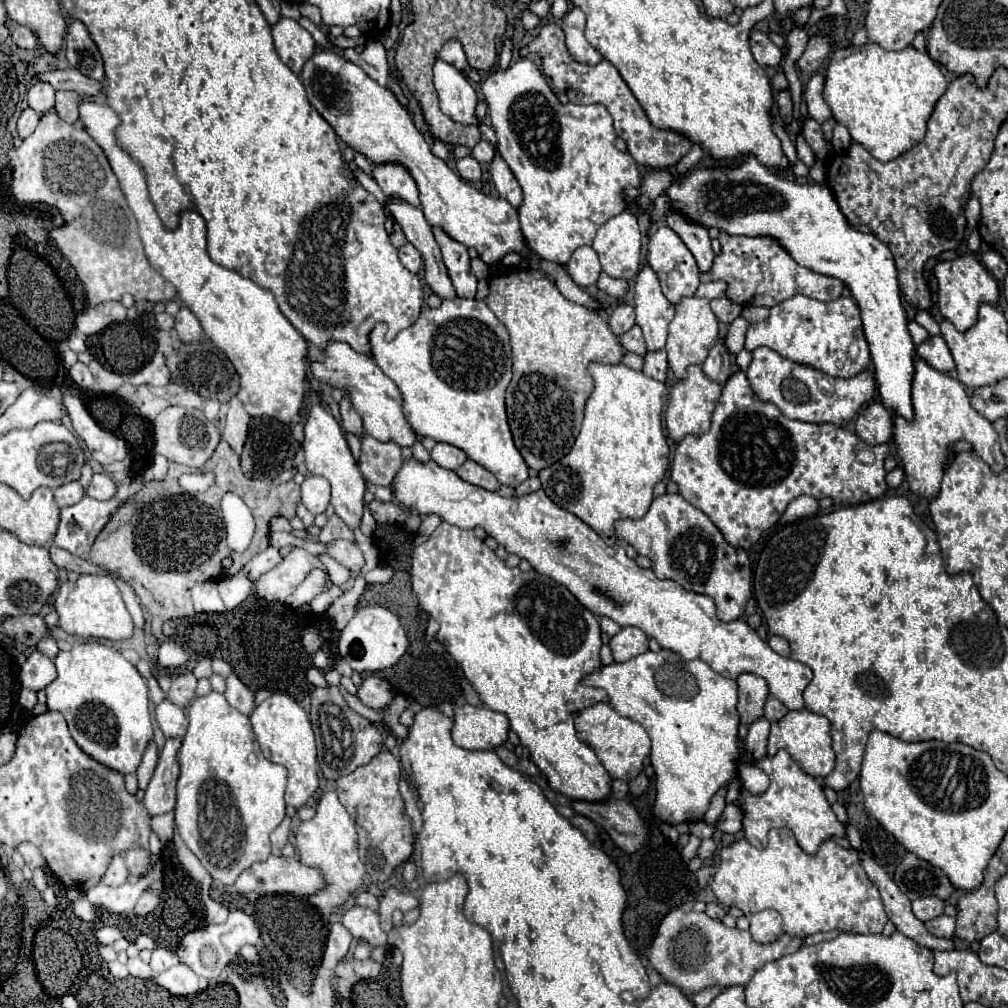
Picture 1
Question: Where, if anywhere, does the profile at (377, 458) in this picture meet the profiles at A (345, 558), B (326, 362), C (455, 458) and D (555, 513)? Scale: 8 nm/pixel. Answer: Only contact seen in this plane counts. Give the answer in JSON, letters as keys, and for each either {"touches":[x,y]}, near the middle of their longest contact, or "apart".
{"A":"apart","B":{"touches":[382,440]},"C":"apart","D":{"touches":[395,473]}}

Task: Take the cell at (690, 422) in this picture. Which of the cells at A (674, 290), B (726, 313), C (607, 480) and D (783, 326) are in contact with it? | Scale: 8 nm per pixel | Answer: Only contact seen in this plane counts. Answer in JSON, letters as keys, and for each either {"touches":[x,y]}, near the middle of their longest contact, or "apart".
{"A":"apart","B":"apart","C":{"touches":[662,416]},"D":"apart"}

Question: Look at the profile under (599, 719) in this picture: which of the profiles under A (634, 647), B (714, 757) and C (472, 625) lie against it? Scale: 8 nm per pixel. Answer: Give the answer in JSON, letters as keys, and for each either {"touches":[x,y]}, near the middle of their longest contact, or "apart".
{"A":"apart","B":{"touches":[635,722]},"C":{"touches":[585,742]}}

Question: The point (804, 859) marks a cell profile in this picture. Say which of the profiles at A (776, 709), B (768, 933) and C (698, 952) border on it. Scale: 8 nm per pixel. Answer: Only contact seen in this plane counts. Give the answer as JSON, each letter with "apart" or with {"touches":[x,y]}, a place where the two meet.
{"A":"apart","B":{"touches":[772,909]},"C":{"touches":[793,936]}}

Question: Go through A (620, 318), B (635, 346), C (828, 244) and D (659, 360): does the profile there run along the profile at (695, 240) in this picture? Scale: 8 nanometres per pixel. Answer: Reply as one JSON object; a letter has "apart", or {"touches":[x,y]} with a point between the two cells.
{"A":"apart","B":"apart","C":{"touches":[689,217]},"D":"apart"}

